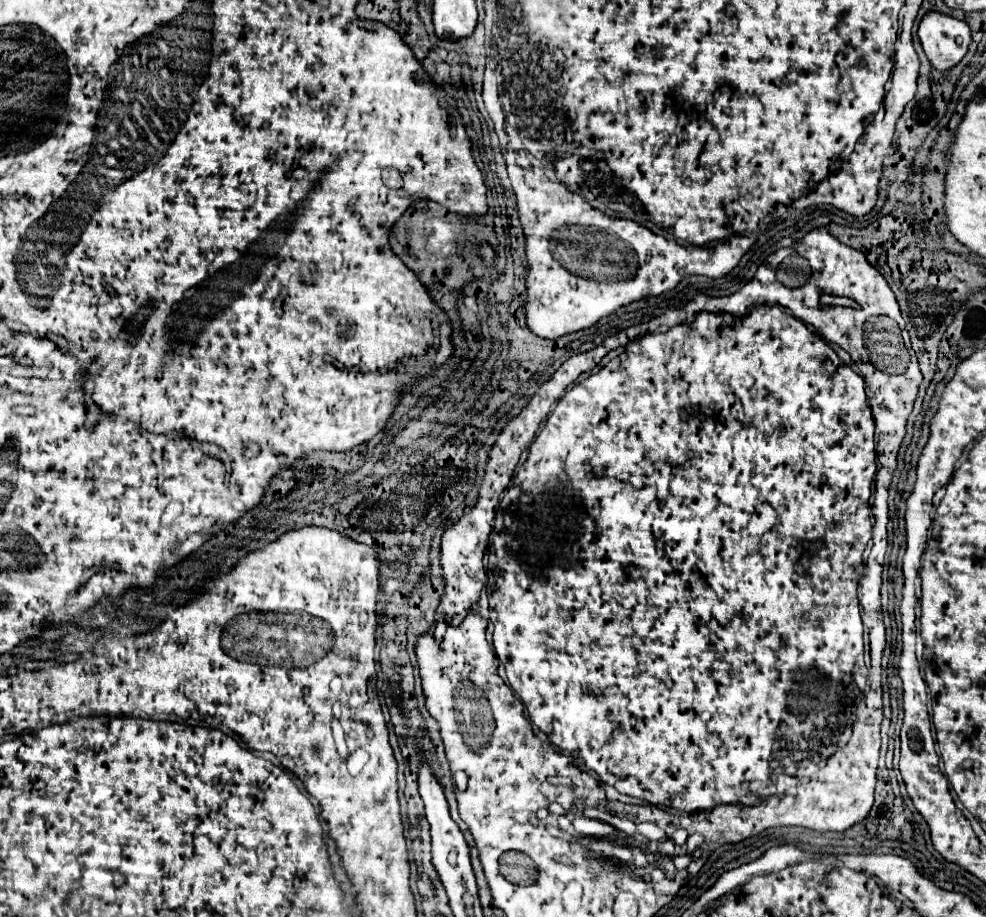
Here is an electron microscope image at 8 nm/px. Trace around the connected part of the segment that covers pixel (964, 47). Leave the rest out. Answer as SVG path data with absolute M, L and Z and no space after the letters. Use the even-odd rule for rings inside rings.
M928 13L920 27L918 39L936 71L948 71L966 55L970 45L970 27L964 21L942 13Z

